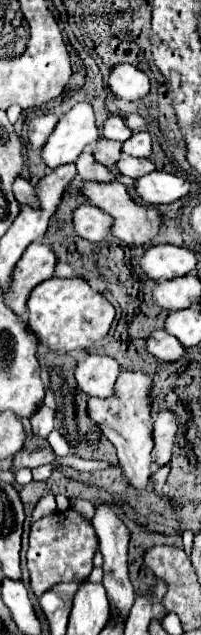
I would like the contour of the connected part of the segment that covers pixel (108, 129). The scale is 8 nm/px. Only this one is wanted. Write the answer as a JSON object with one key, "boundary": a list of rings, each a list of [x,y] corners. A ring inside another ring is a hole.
{"boundary":[[[110,114],[110,116],[104,120],[102,136],[104,136],[104,138],[110,138],[110,140],[126,142],[126,140],[132,136],[132,132],[126,128],[126,124],[124,124],[124,120],[122,120],[120,116]]]}

